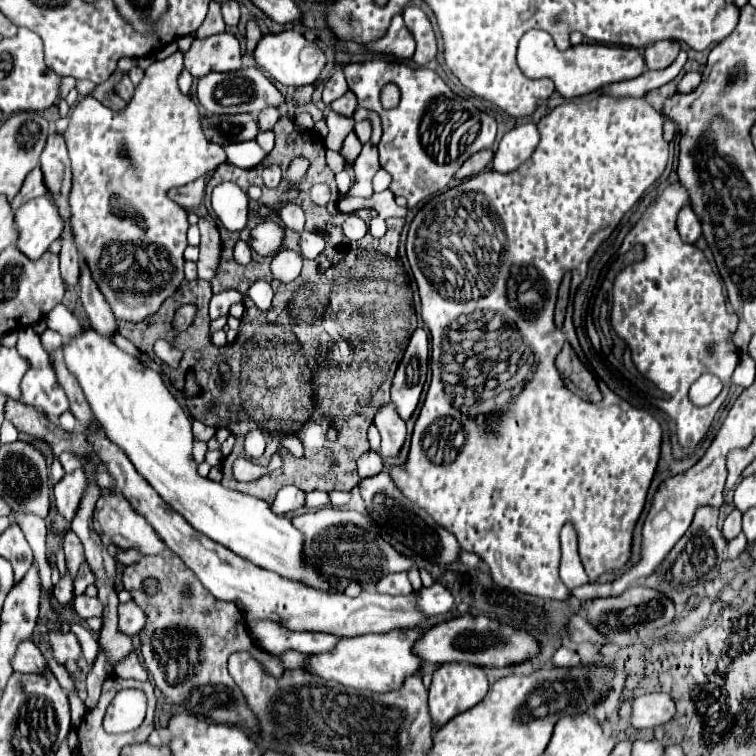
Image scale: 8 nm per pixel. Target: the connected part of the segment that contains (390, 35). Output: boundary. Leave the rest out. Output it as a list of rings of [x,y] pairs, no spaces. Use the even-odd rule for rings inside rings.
[[[395,16],[387,34],[379,38],[377,42],[365,44],[371,52],[381,52],[381,54],[395,54],[399,60],[409,60],[415,52],[415,40],[411,32],[405,28],[403,18]]]

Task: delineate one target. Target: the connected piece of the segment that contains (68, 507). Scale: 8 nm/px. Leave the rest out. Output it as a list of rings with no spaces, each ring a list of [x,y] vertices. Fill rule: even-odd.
[[[75,470],[71,474],[65,474],[55,486],[53,486],[53,498],[55,498],[55,506],[57,512],[65,518],[65,520],[73,520],[77,508],[79,508],[79,500],[83,498],[87,486],[87,478],[83,474],[83,470]]]

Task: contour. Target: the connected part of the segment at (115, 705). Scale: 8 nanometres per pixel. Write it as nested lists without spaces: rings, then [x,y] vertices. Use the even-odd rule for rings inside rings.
[[[125,688],[107,706],[107,732],[123,734],[135,730],[147,710],[147,696],[139,688]]]

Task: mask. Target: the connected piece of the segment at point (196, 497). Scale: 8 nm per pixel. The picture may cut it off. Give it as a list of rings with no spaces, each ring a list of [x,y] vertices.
[[[93,330],[83,338],[79,336],[67,342],[65,364],[77,376],[95,418],[101,422],[111,442],[129,456],[135,470],[197,532],[203,532],[255,566],[333,592],[327,578],[303,560],[303,534],[293,528],[285,516],[273,514],[267,502],[259,498],[223,488],[219,482],[197,474],[197,462],[191,454],[191,420],[169,392],[159,372],[143,366],[133,356],[127,356],[109,338],[103,338]]]

